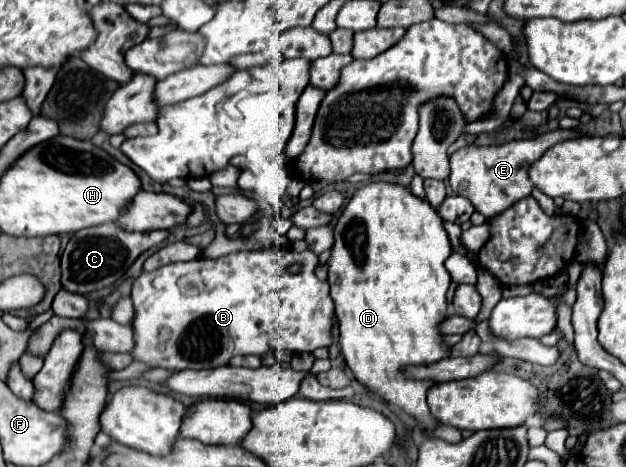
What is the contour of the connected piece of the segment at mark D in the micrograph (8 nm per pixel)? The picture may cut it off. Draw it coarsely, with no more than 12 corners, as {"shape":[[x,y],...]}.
{"shape":[[404,185],[360,187],[334,225],[330,297],[354,377],[418,427],[448,355],[452,253]]}

